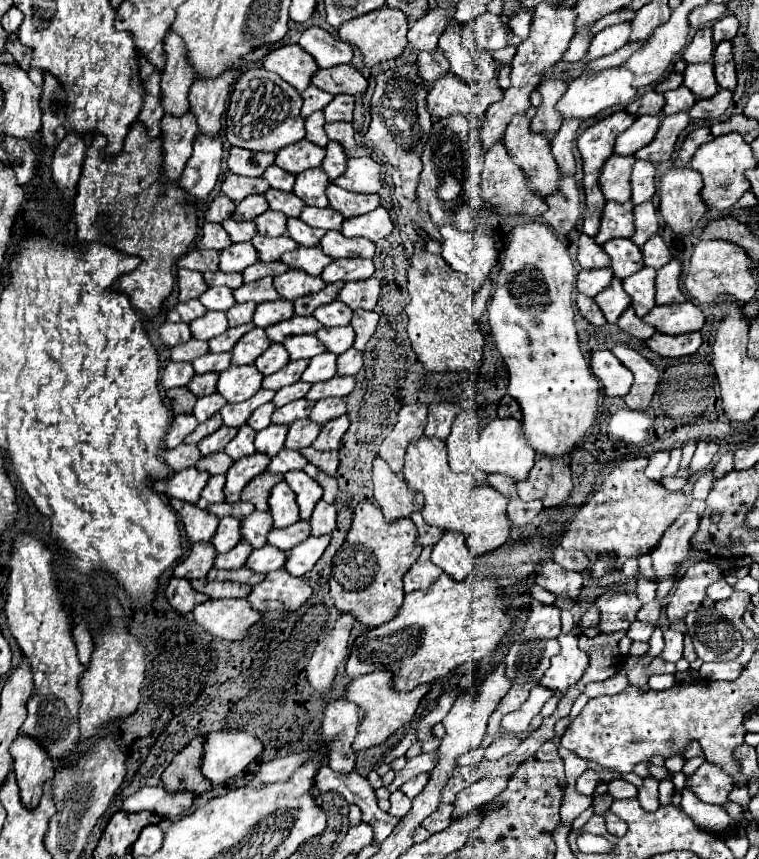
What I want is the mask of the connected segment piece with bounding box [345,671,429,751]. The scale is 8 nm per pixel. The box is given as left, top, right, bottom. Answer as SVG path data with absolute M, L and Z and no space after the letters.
M375 671L375 673L361 675L361 677L353 679L347 685L347 695L345 697L349 701L357 703L365 711L365 715L361 719L361 725L359 725L359 735L353 743L353 749L361 751L361 749L369 749L369 747L385 743L399 727L403 727L405 723L411 721L411 717L415 715L421 699L427 695L427 691L429 691L429 685L419 685L413 691L395 691L391 671Z

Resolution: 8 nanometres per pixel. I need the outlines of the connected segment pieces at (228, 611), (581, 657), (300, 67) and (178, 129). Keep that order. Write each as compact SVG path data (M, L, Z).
M209 599L195 607L195 623L219 639L245 639L261 613L247 599Z
M559 635L557 641L561 645L561 651L551 659L551 667L541 679L541 685L563 695L585 673L585 669L589 667L589 657L577 647L575 635Z
M283 45L279 49L269 51L263 57L263 67L267 71L277 73L299 93L309 87L313 73L319 69L315 59L305 49L301 49L301 45Z
M189 111L183 117L163 117L161 119L161 139L163 139L163 175L169 181L177 181L185 169L187 159L191 157L193 151L193 141L197 135L197 121L193 121L193 117L189 117Z

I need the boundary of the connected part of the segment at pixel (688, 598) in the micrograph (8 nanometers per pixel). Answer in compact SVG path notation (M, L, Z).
M699 563L691 565L687 573L677 581L675 591L669 597L669 607L667 607L667 617L669 621L685 619L687 613L697 611L703 607L707 599L707 587L721 579L721 569L709 563Z

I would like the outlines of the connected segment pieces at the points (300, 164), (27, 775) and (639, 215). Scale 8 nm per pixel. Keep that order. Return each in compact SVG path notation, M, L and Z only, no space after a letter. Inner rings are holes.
M303 139L299 143L293 143L289 147L279 149L277 157L275 157L275 165L279 165L281 169L285 169L293 175L299 175L305 169L321 167L323 157L325 157L325 149Z
M17 737L11 745L11 755L15 759L13 769L21 803L33 811L43 795L43 783L49 781L55 773L53 759L45 753L45 749L39 749L37 741L29 737Z
M651 201L635 205L635 235L631 237L631 241L639 247L645 245L645 241L649 241L649 237L653 237L659 229L657 225L657 215L655 215L655 207Z

